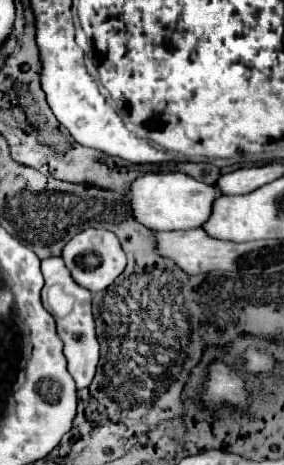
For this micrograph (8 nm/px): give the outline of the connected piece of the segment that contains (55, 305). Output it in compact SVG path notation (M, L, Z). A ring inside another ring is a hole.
M49 257L41 261L41 271L45 277L45 287L41 289L43 307L55 317L57 321L57 333L61 341L65 343L65 357L69 361L69 373L73 375L77 389L85 389L91 385L97 363L99 363L99 341L95 335L95 321L91 315L91 299L93 295L77 285L73 277L69 275L69 269L65 269L65 263L61 263L61 257Z

